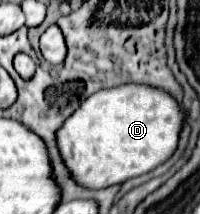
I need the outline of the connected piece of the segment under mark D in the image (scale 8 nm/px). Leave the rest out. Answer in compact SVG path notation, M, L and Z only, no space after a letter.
M124 84L88 96L56 130L56 146L72 180L90 190L122 184L168 160L184 122L178 102L164 90L144 84Z

